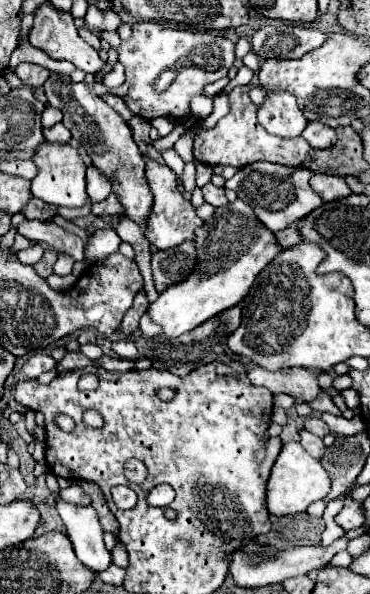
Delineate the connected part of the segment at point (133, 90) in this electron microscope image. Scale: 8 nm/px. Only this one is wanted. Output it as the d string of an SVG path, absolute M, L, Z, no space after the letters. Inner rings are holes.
M155 22L133 24L133 34L119 48L119 62L125 68L127 80L123 86L113 88L115 96L121 96L133 114L151 120L157 116L185 118L191 116L189 102L193 96L201 96L209 82L225 78L235 62L235 42L213 34L193 34L179 28L157 26ZM173 72L173 80L157 90L159 76Z

